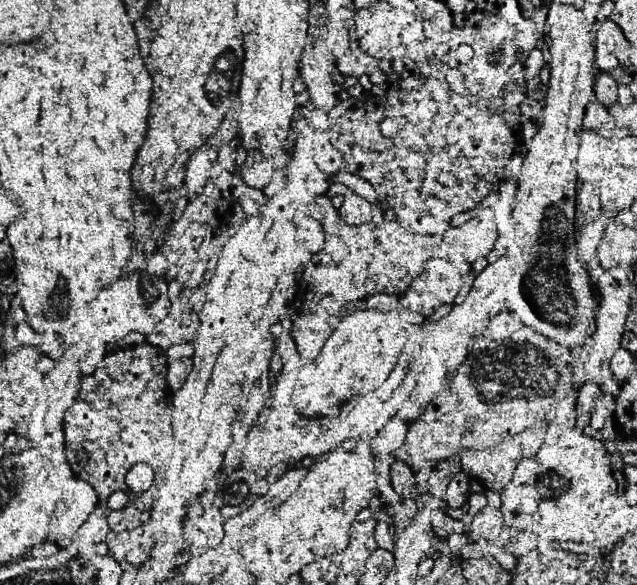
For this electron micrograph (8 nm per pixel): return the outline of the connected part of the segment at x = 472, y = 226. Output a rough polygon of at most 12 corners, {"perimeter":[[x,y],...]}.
{"perimeter":[[494,210],[444,234],[450,260],[488,256],[498,238]]}

